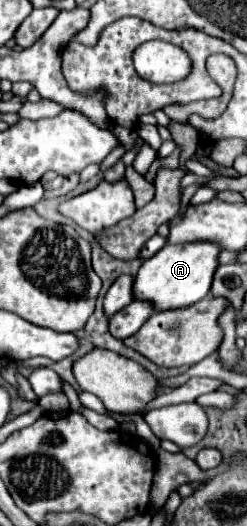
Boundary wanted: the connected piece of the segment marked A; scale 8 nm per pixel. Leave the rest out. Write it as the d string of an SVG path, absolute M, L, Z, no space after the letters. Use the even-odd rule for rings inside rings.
M187 242L187 244L165 244L155 256L143 262L135 276L133 294L135 300L151 300L157 310L171 310L177 306L189 306L205 298L211 290L213 274L219 266L221 246L215 242Z

